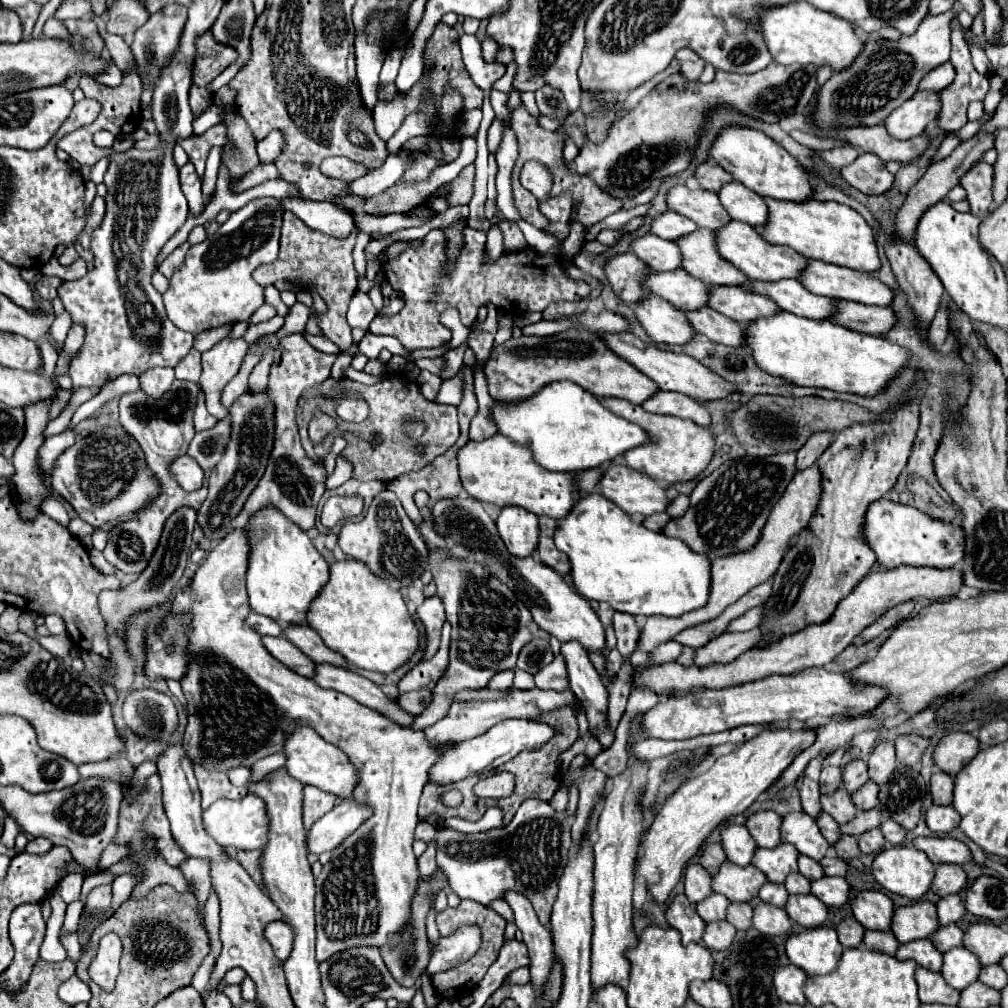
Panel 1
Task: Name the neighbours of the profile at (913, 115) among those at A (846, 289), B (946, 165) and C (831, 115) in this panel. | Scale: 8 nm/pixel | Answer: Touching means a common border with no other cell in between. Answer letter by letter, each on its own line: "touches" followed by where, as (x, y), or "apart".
A: apart
B: apart
C: touches (899, 106)

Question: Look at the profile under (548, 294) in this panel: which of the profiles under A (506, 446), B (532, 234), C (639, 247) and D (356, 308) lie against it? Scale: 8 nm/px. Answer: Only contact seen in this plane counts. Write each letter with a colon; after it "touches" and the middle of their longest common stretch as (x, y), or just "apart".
A: apart
B: touches (540, 250)
C: apart
D: touches (371, 322)

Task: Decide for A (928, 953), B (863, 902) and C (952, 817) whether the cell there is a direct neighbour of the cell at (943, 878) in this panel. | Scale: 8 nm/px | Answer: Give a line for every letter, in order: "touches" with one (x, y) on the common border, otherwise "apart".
A: apart
B: apart
C: apart

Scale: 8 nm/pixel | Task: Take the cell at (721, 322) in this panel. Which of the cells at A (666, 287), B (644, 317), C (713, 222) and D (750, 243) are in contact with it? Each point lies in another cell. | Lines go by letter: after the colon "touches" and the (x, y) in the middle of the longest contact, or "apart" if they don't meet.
A: touches (698, 309)
B: touches (691, 323)
C: apart
D: apart

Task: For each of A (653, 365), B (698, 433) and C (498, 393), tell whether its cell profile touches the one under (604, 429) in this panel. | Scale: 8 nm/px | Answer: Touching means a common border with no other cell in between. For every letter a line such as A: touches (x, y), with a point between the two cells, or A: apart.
A: apart
B: touches (631, 422)
C: touches (551, 383)

